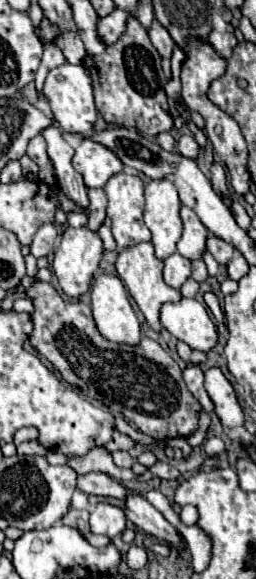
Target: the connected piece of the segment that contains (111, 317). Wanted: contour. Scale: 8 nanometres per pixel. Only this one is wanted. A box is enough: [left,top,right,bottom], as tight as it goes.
[91,274,141,344]

